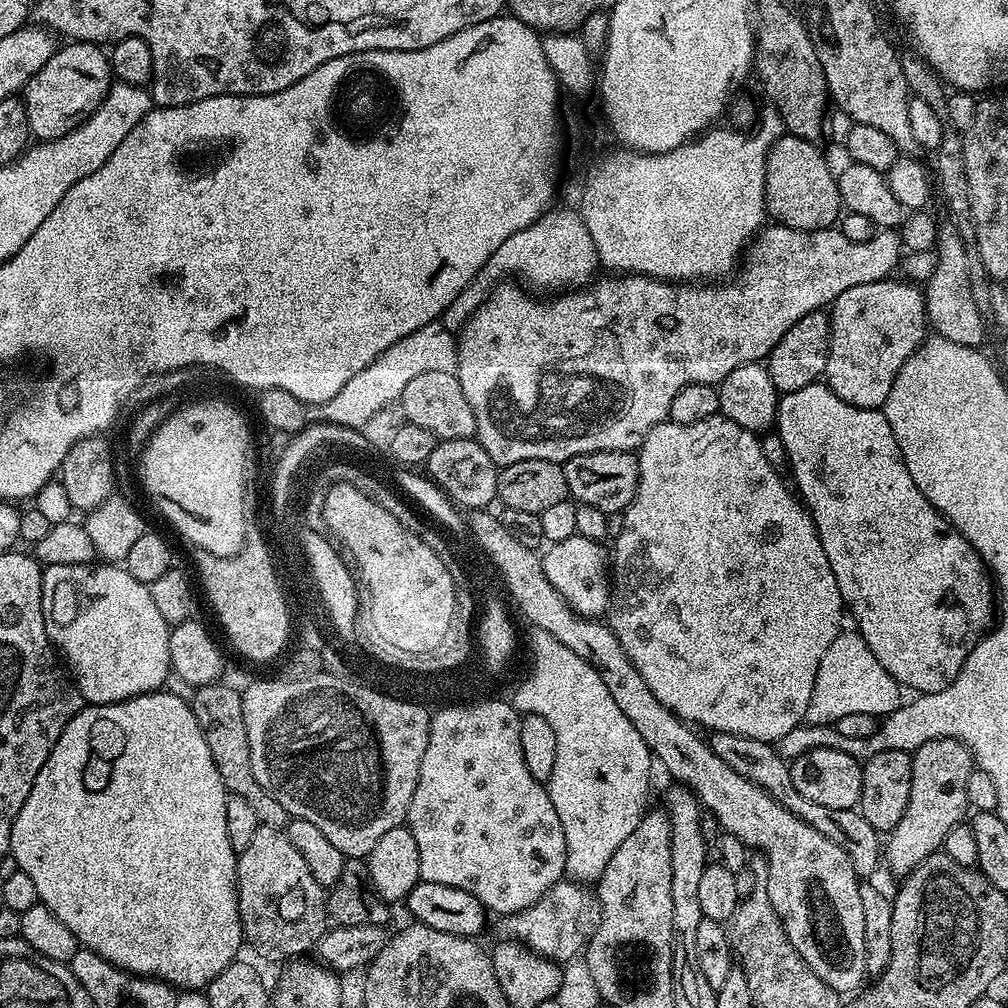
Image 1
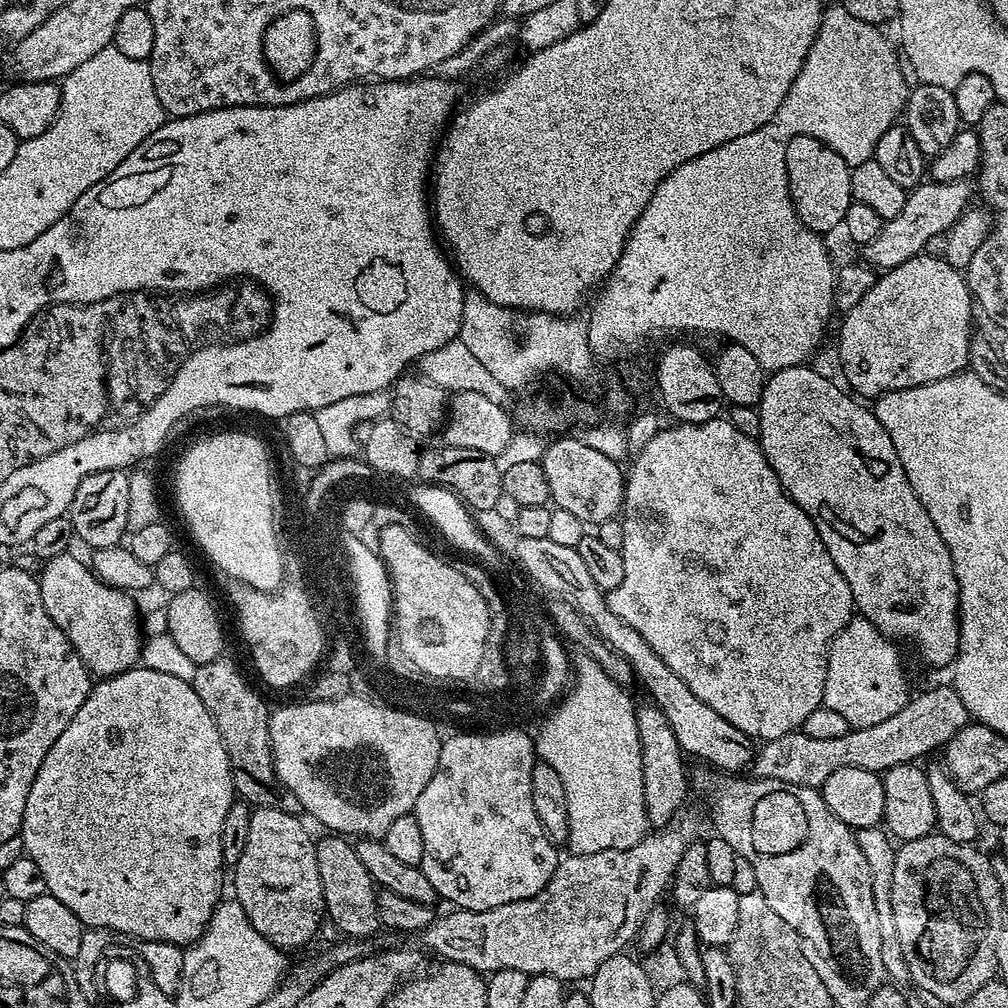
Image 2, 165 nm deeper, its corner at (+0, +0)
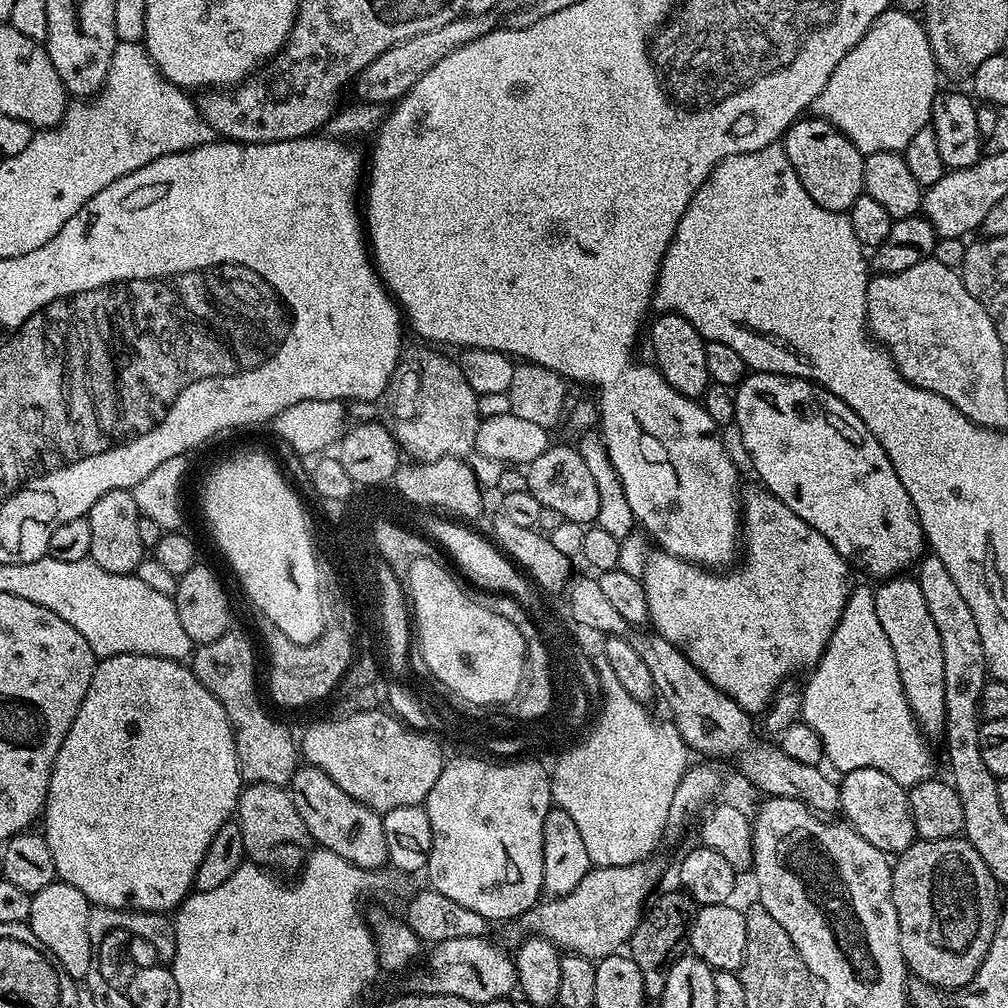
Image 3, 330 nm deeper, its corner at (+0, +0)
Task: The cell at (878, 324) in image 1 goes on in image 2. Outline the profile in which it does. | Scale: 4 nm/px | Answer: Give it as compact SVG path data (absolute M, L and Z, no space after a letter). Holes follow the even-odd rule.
M921 254L902 262L902 266L881 271L874 286L870 286L870 290L858 298L858 306L843 313L841 320L844 321L840 324L843 383L857 397L875 398L887 392L901 392L903 388L917 388L956 376L968 368L968 355L974 335L972 312L974 301L972 293L968 291L965 273L950 266L945 258Z

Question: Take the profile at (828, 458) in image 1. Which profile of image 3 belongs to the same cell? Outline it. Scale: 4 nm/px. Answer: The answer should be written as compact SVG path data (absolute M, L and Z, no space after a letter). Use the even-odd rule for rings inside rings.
M752 372L745 375L744 381L737 384L734 391L736 394L734 428L735 431L740 431L744 452L748 455L748 460L752 463L757 478L764 483L761 485L770 494L779 498L783 504L790 506L790 510L794 510L794 514L798 514L798 518L802 518L802 522L810 522L810 526L814 526L814 530L818 530L818 534L822 534L822 538L826 538L826 542L830 542L834 546L834 550L838 550L838 554L842 554L842 558L848 561L849 565L861 564L872 576L891 578L907 573L908 567L912 563L913 567L925 555L924 531L920 525L918 514L914 510L914 502L910 502L910 494L906 490L906 486L902 486L886 450L882 450L878 438L874 438L874 434L870 434L870 430L866 430L866 422L862 422L862 418L858 418L858 414L854 414L854 410L850 410L850 406L846 406L846 402L842 402L842 398L830 394L821 384L815 384L813 380L803 380L797 376L770 374L769 372Z

